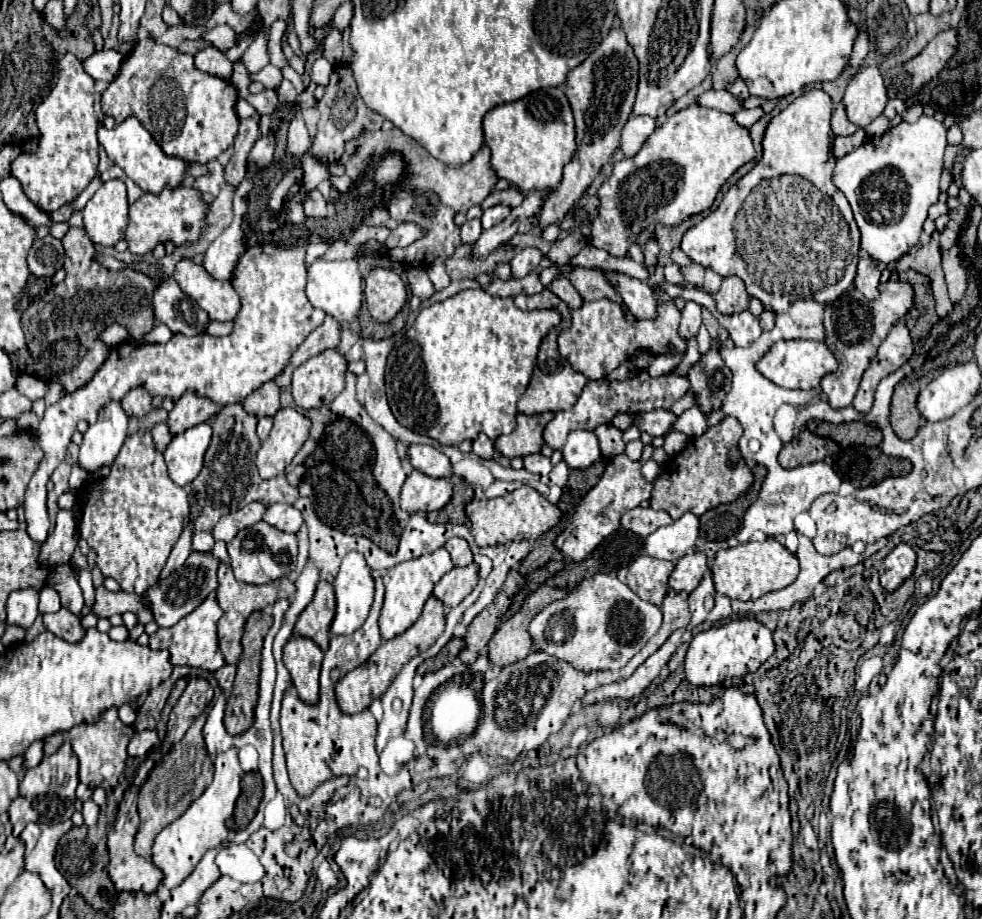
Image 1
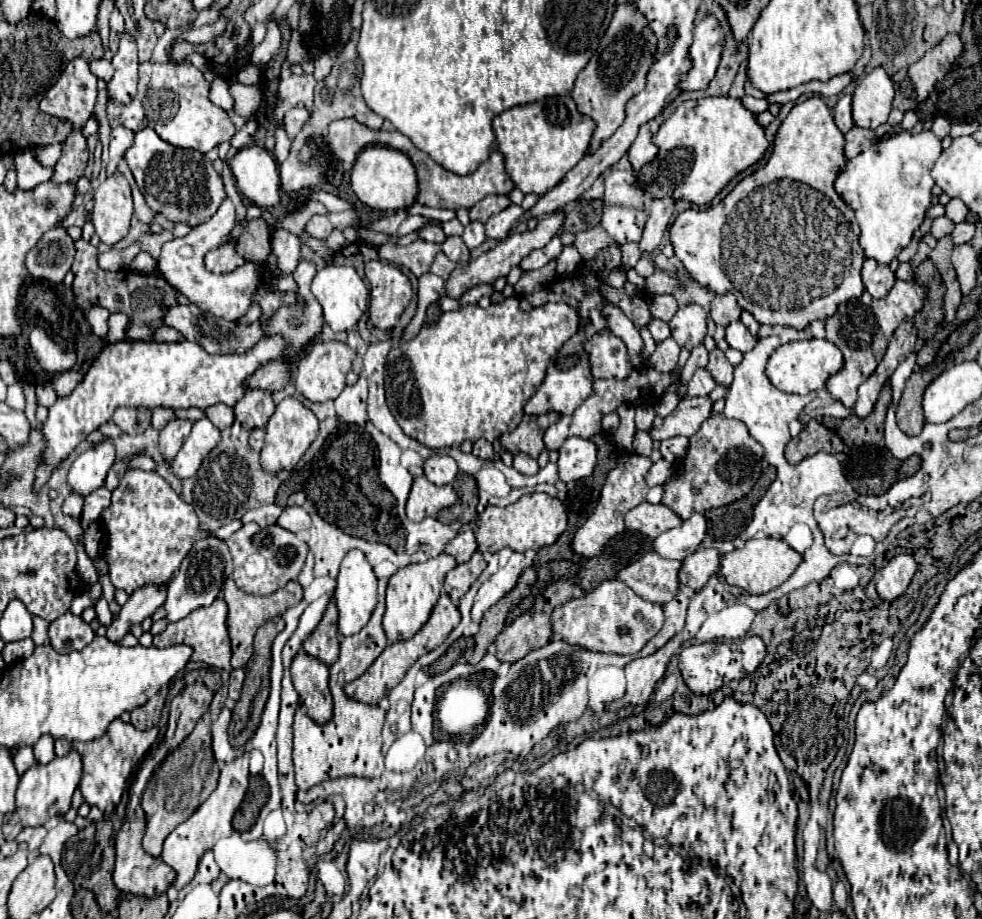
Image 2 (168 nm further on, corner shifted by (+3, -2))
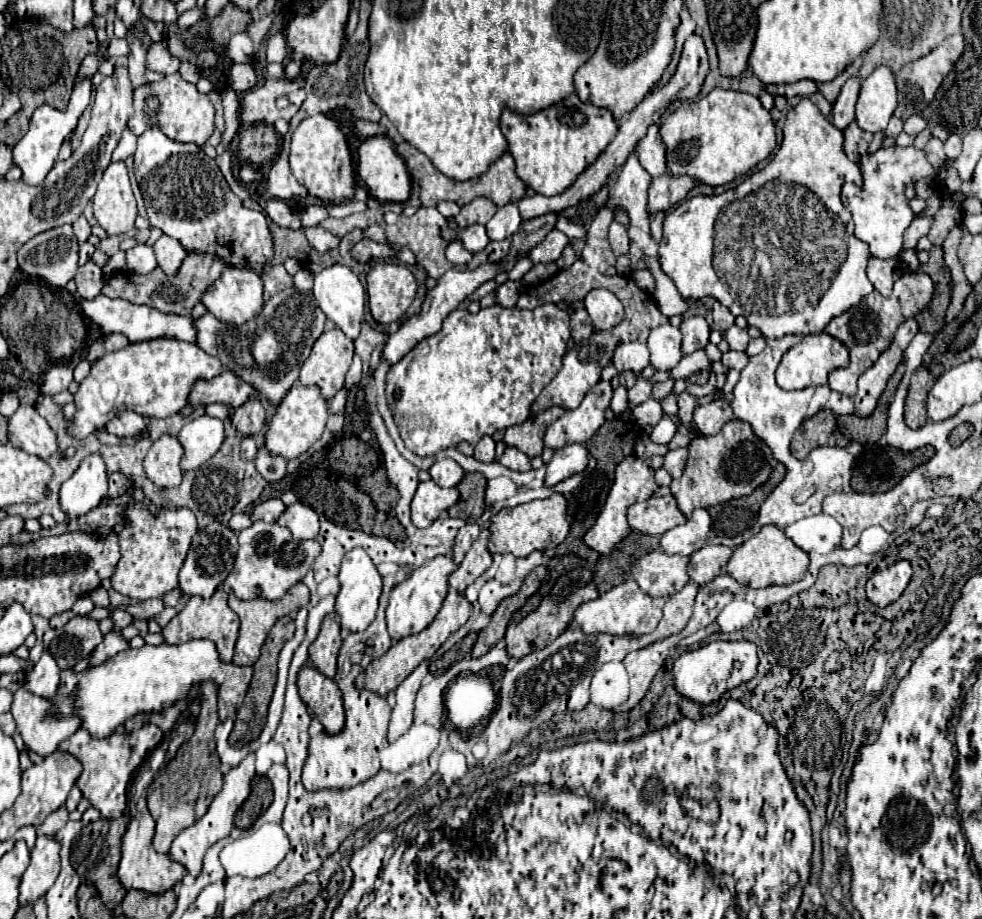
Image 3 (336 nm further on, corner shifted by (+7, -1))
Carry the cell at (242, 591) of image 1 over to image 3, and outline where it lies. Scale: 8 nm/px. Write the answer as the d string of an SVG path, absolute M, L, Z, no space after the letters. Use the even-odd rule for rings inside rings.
M229 592L229 606L231 610L239 616L241 620L241 630L239 630L239 640L237 640L237 646L235 646L235 656L233 656L233 664L237 666L253 666L259 658L259 652L261 652L261 646L269 634L269 630L273 628L273 624L281 618L281 616L287 616L303 606L307 606L307 598L301 594L293 594L293 592L287 592L281 600L277 602L271 602L271 600L241 600L237 598L233 592Z

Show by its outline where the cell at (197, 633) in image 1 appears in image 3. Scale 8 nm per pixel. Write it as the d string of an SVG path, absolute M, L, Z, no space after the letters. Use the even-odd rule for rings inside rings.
M217 588L215 594L207 600L201 596L191 596L183 606L183 610L163 628L163 638L167 644L181 644L193 638L209 638L217 644L217 650L223 656L223 662L229 662L233 658L237 632L239 632L239 618L227 606L227 592L223 588Z

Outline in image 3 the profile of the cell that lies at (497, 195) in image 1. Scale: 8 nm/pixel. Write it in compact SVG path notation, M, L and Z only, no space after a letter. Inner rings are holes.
M475 198L473 202L465 204L454 219L459 228L467 228L471 224L487 224L495 212L497 206L489 198Z

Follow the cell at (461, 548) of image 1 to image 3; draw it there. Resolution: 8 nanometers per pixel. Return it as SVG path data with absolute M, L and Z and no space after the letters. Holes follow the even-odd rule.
M467 522L467 524L459 530L459 534L457 534L457 538L455 538L455 550L453 550L453 560L455 560L457 564L461 564L465 552L467 552L469 546L477 540L479 530L481 530L481 528L479 528L475 522Z

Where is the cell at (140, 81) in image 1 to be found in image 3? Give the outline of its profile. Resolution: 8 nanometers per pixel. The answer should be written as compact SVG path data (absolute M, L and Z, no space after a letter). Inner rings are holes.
M171 74L165 76L161 82L153 82L153 84L145 84L139 86L135 90L135 116L129 120L129 130L135 136L141 136L151 124L157 122L157 126L175 142L193 142L197 146L203 146L207 142L207 138L213 134L215 130L215 110L213 104L209 102L209 98L201 92L197 92L195 84L185 82L179 74ZM147 98L157 98L159 100L159 108L155 112L155 116L147 114Z

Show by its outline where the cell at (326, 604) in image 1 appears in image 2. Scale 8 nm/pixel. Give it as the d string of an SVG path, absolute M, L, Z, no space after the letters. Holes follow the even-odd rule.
M331 597L325 609L323 619L319 621L319 625L315 627L315 631L305 639L303 649L317 657L319 661L331 665L333 661L337 661L339 655L339 639L337 639L337 607L335 607L335 599Z

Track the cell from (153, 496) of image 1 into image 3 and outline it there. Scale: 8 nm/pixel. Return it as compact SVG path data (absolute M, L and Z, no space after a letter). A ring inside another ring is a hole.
M135 502L129 510L125 510L125 522L129 522L129 526L119 532L119 546L121 546L121 560L117 564L117 570L111 578L113 590L117 590L123 596L129 596L131 600L149 600L149 598L161 598L167 592L171 592L177 584L179 584L179 570L185 562L191 538L197 532L197 522L193 518L191 510L159 510L157 516L153 516L147 508L147 504L143 502Z

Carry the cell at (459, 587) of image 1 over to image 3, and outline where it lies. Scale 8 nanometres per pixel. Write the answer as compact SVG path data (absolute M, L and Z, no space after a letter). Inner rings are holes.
M481 530L479 538L473 542L473 546L465 554L463 562L459 564L459 568L449 576L449 586L451 588L455 588L457 592L463 594L465 588L491 566L491 552L487 548L489 538L491 538L491 532Z

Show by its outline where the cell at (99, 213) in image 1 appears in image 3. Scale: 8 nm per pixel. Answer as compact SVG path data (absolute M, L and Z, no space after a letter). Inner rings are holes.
M125 162L109 164L97 186L93 210L97 224L105 228L109 236L119 236L133 228L137 218L137 204Z

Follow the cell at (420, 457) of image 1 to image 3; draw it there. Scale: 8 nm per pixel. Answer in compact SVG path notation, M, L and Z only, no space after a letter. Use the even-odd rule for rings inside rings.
M445 458L445 460L435 462L435 464L431 466L429 474L431 474L431 478L433 478L439 486L443 486L443 488L453 488L453 486L457 486L457 484L461 482L461 478L465 476L463 468L461 468L455 460L451 460L451 458Z

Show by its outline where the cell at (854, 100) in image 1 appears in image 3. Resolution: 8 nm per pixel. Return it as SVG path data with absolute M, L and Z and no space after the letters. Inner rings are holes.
M887 66L875 68L875 72L863 80L857 100L857 124L867 132L881 132L887 128L889 118L897 108L897 84Z

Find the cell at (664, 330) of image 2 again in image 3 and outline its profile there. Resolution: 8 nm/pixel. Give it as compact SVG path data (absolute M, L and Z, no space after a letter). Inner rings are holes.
M663 324L651 330L649 338L647 338L647 348L651 352L651 366L655 370L667 372L673 370L679 360L681 360L681 330L671 326L671 324Z

